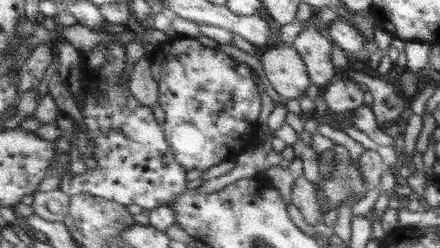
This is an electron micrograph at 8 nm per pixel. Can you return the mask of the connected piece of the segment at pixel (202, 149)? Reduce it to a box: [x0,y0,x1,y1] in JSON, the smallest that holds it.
[151,37,261,172]

